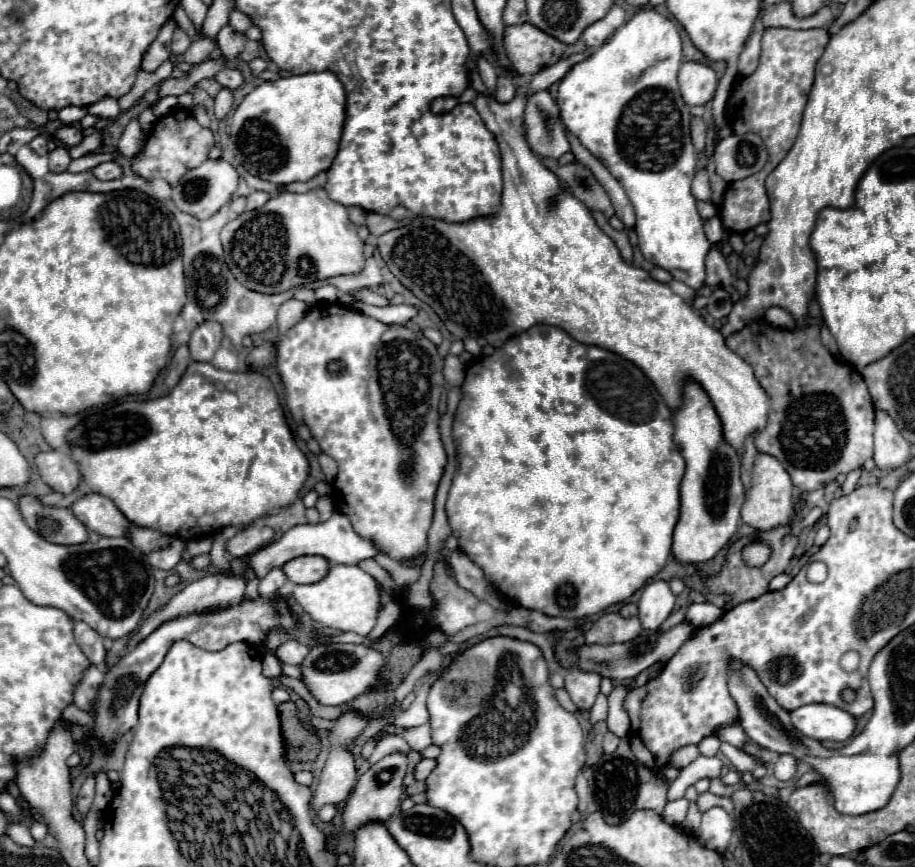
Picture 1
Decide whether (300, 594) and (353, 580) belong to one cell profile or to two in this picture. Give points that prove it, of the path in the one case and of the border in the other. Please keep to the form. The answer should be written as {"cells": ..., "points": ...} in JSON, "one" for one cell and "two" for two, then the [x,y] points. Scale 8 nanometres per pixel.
{"cells":"one","points":[[328,591],[354,581]]}

